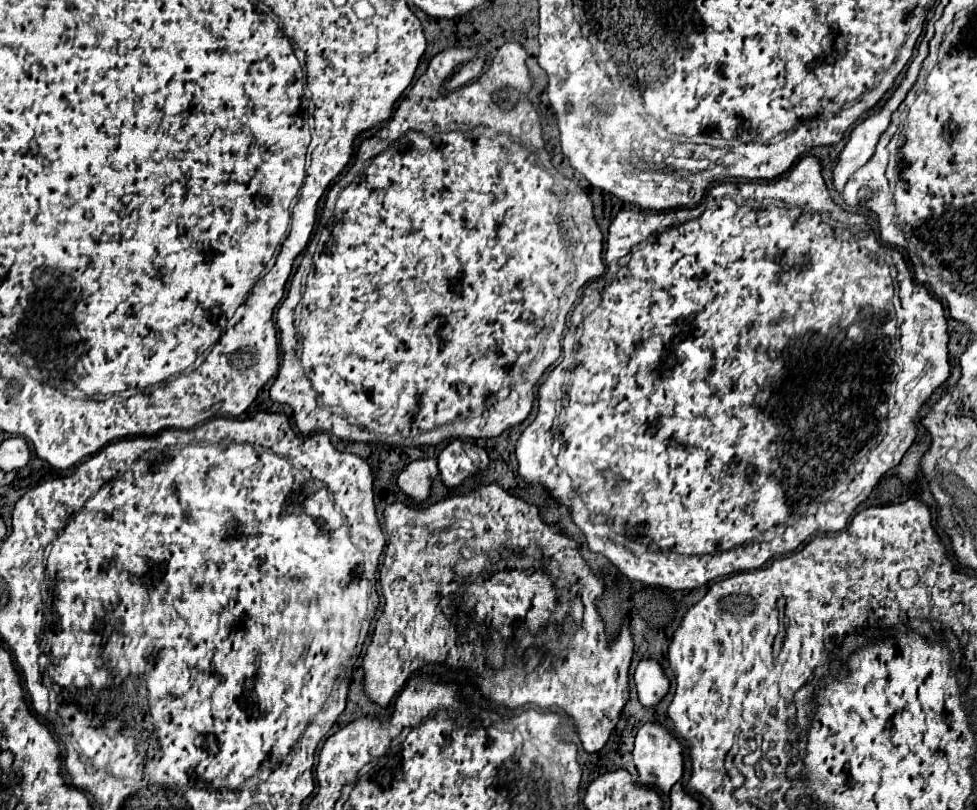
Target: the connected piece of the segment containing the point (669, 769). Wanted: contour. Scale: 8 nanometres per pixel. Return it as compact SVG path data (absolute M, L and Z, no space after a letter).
M645 724L639 728L635 736L635 748L633 748L633 762L639 772L639 782L647 788L655 788L663 794L669 794L673 784L683 774L683 754L681 744L677 738L673 738L661 724Z

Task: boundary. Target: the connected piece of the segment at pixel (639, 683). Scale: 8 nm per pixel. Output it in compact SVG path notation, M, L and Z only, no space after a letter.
M645 658L635 670L637 696L643 706L655 706L669 690L669 680L657 660Z

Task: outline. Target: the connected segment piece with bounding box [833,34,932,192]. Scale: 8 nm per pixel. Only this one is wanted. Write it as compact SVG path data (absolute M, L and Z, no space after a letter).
M924 34L917 50L917 56L912 60L912 63L907 70L907 74L905 74L905 78L903 78L903 80L899 82L899 86L893 90L891 98L889 98L879 110L875 110L873 114L869 114L861 124L857 124L857 126L853 128L853 132L851 132L851 136L849 136L849 142L847 142L847 146L843 148L843 152L841 152L841 156L839 156L839 162L837 162L835 170L833 170L833 182L835 182L835 190L837 190L837 192L841 192L843 186L845 186L845 182L851 178L851 174L853 174L855 170L859 170L859 168L861 168L861 166L873 156L875 146L877 146L877 142L879 142L879 136L881 136L881 134L887 130L887 126L889 126L889 118L891 118L891 114L895 112L897 104L905 98L907 90L913 86L913 82L918 78L922 63L928 55L928 43L931 38L932 37L926 37Z

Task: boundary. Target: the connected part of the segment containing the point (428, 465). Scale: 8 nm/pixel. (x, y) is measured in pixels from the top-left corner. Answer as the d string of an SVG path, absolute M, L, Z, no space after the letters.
M415 460L397 478L399 488L415 502L423 504L431 494L431 484L439 476L435 460Z

